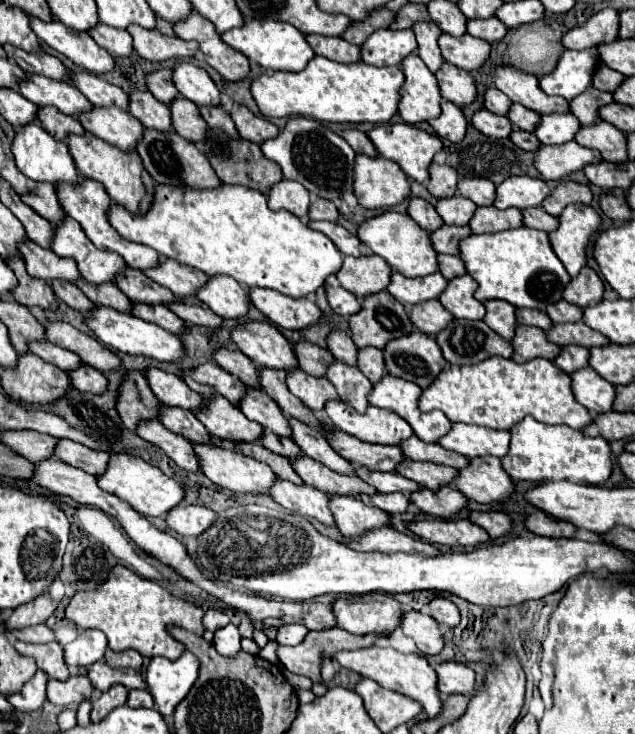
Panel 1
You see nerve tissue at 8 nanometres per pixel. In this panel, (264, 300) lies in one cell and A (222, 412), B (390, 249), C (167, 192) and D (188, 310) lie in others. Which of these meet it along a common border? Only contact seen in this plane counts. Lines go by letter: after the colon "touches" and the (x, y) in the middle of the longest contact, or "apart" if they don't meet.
A: apart
B: apart
C: touches (278, 292)
D: apart

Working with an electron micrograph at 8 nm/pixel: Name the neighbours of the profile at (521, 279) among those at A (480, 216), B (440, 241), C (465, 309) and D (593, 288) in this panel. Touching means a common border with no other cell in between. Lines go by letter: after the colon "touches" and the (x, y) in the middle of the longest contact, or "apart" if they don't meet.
A: touches (497, 232)
B: touches (460, 243)
C: touches (476, 289)
D: touches (564, 288)

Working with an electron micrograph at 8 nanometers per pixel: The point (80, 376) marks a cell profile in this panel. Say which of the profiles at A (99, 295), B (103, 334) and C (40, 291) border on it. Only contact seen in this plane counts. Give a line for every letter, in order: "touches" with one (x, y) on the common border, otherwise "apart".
A: apart
B: apart
C: apart

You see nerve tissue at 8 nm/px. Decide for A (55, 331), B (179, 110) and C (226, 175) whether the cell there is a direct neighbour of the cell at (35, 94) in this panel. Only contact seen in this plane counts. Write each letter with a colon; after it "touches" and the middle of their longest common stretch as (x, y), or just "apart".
A: apart
B: apart
C: apart

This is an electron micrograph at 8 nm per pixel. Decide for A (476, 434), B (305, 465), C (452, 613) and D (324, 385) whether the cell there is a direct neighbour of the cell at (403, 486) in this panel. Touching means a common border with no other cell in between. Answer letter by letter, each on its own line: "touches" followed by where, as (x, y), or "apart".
A: apart
B: touches (367, 483)
C: apart
D: apart

